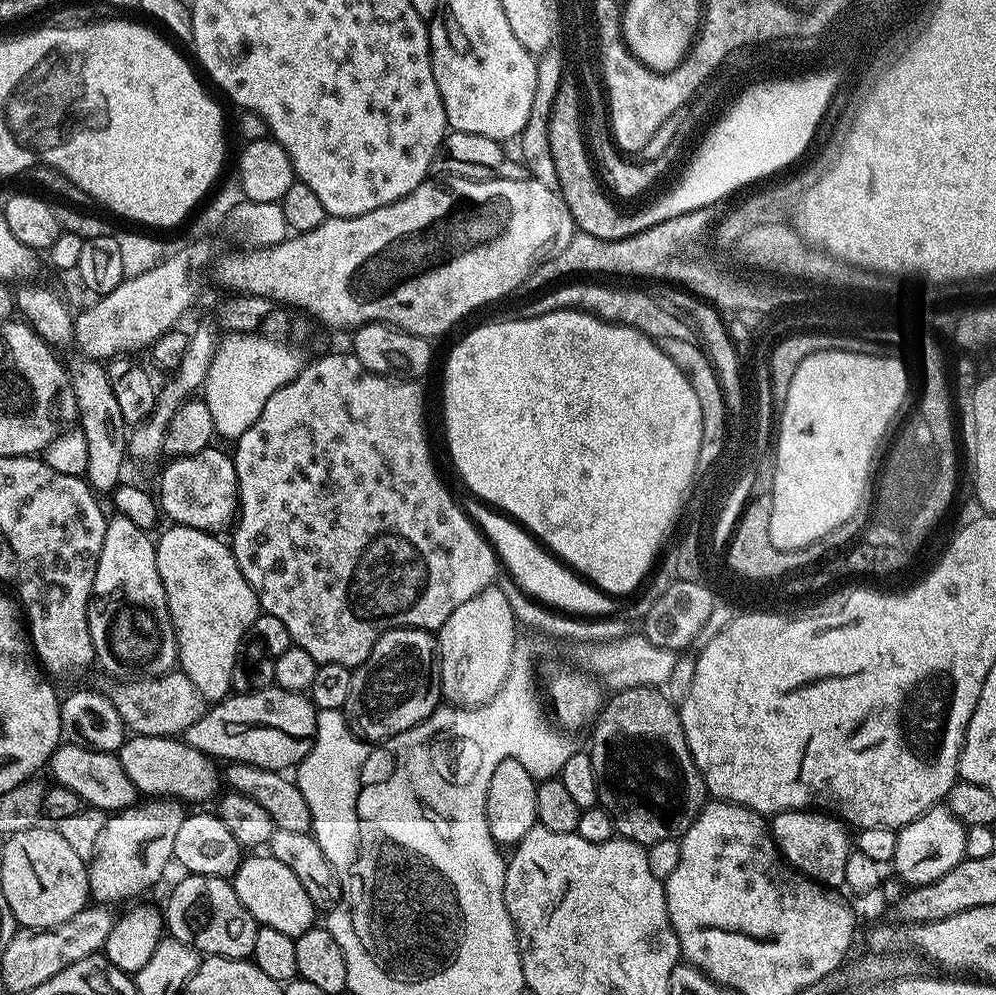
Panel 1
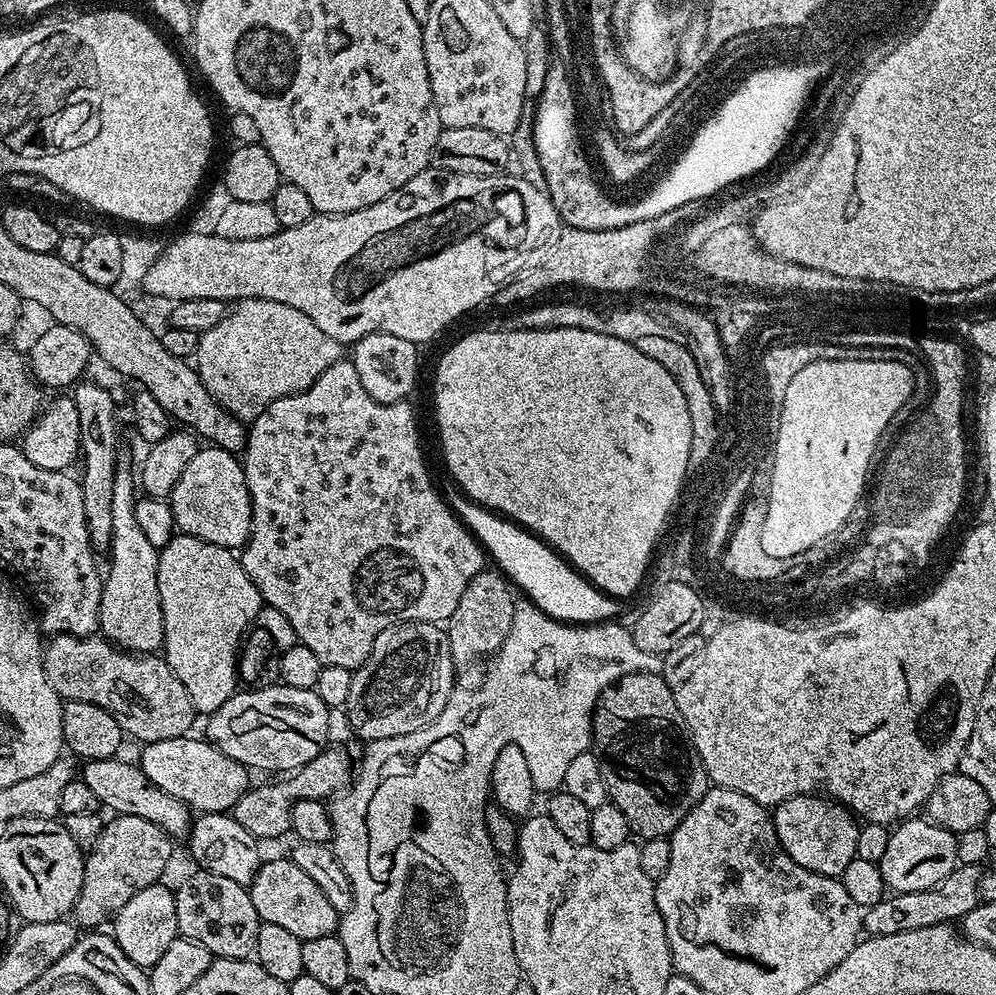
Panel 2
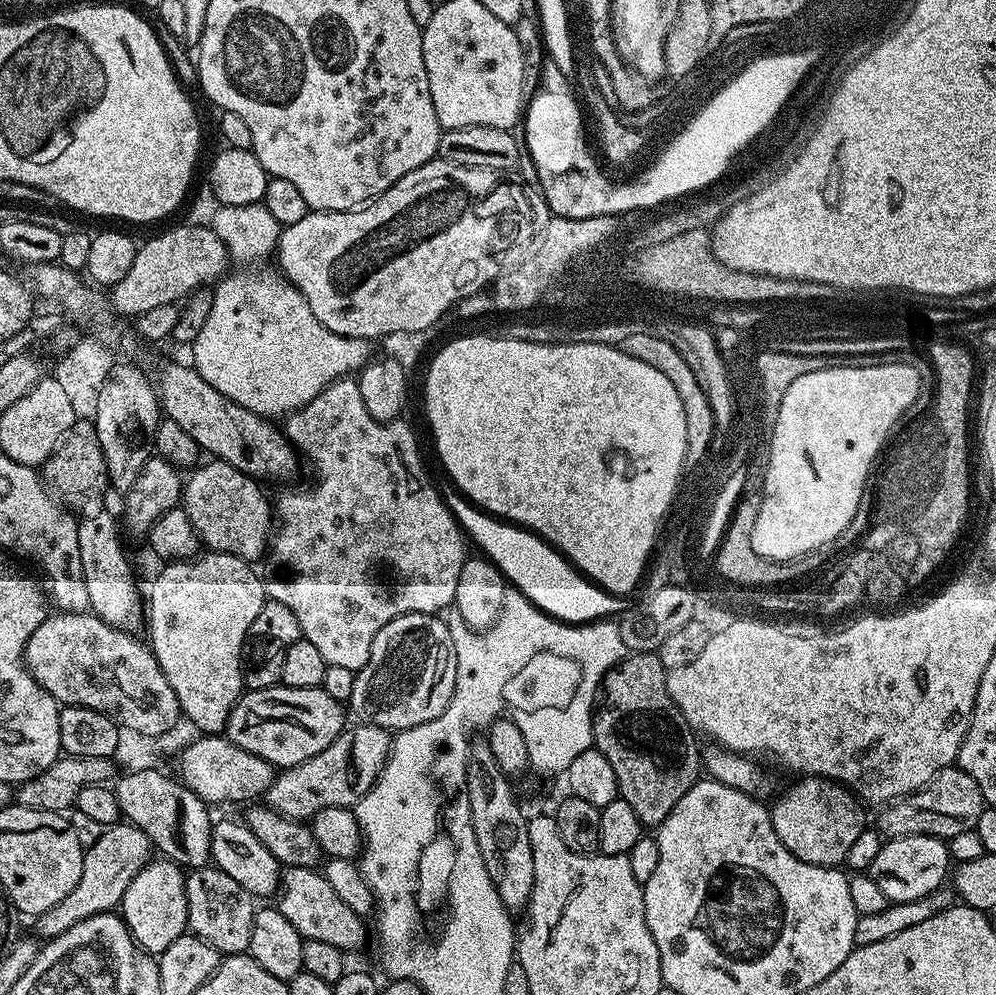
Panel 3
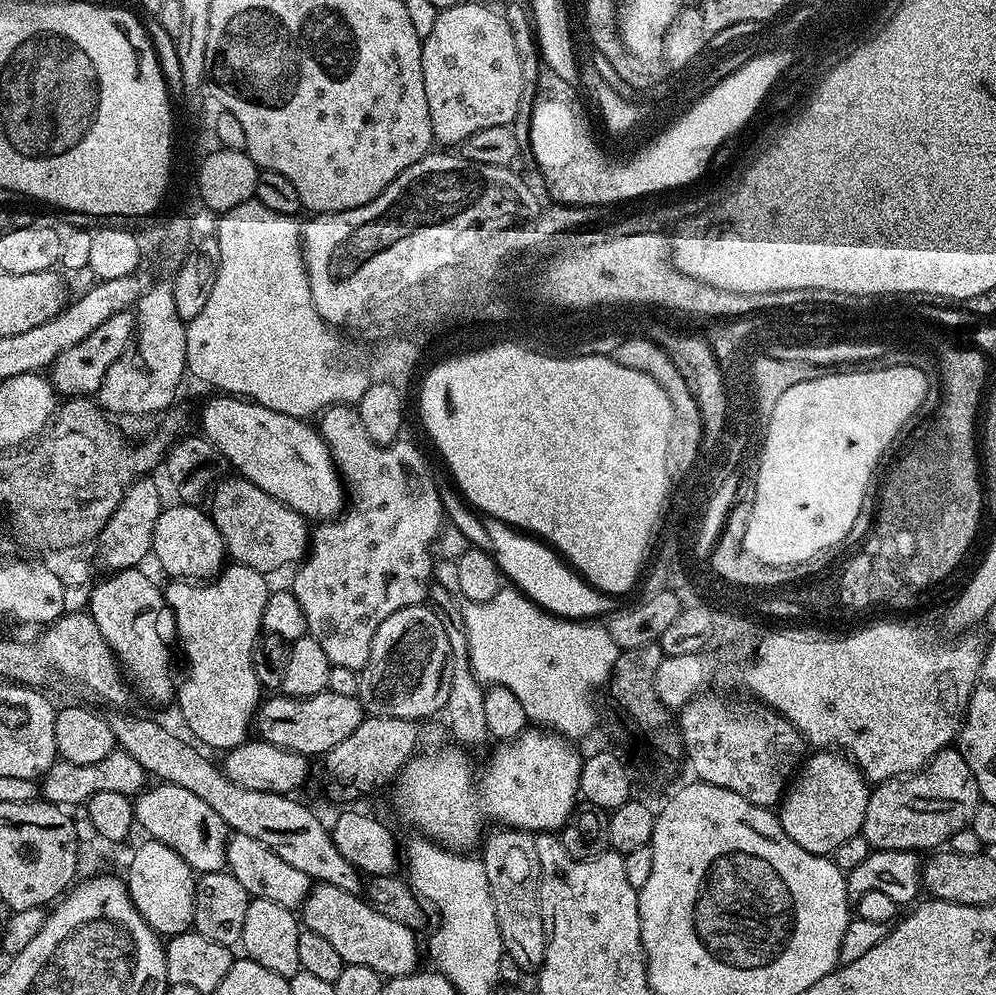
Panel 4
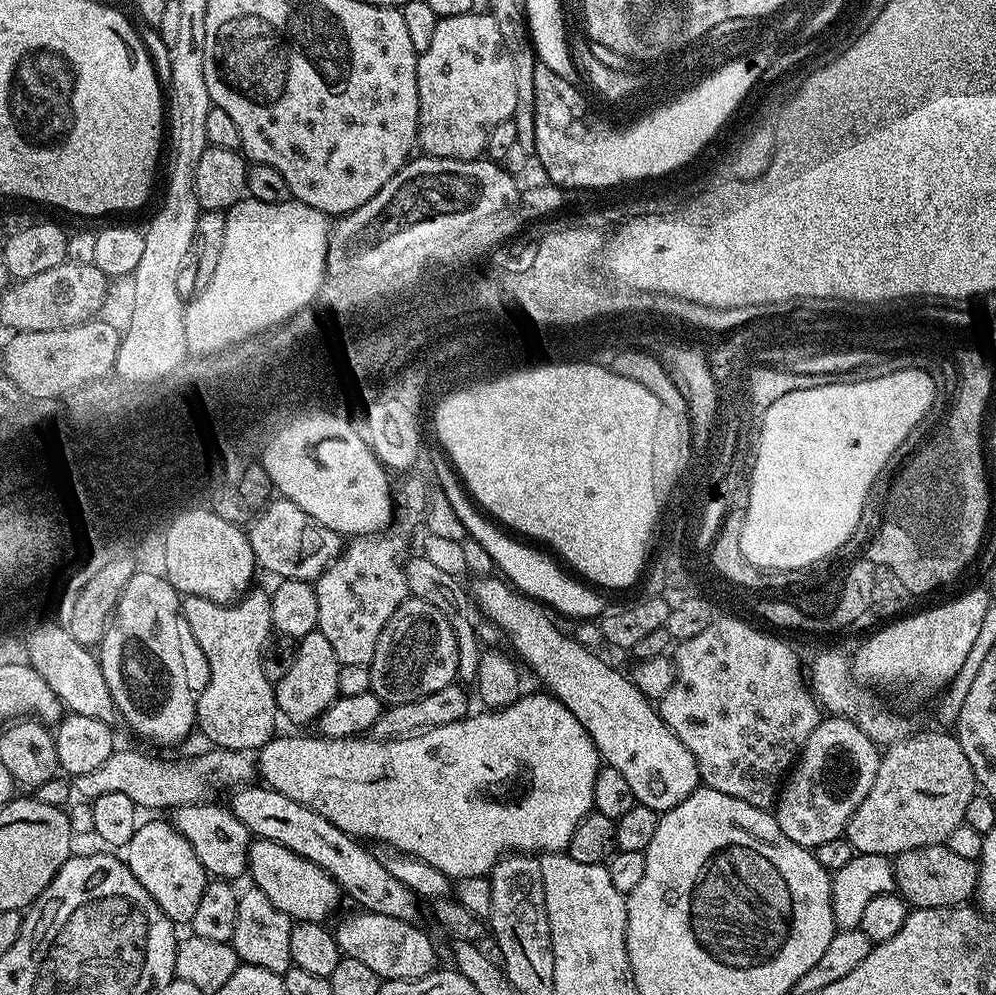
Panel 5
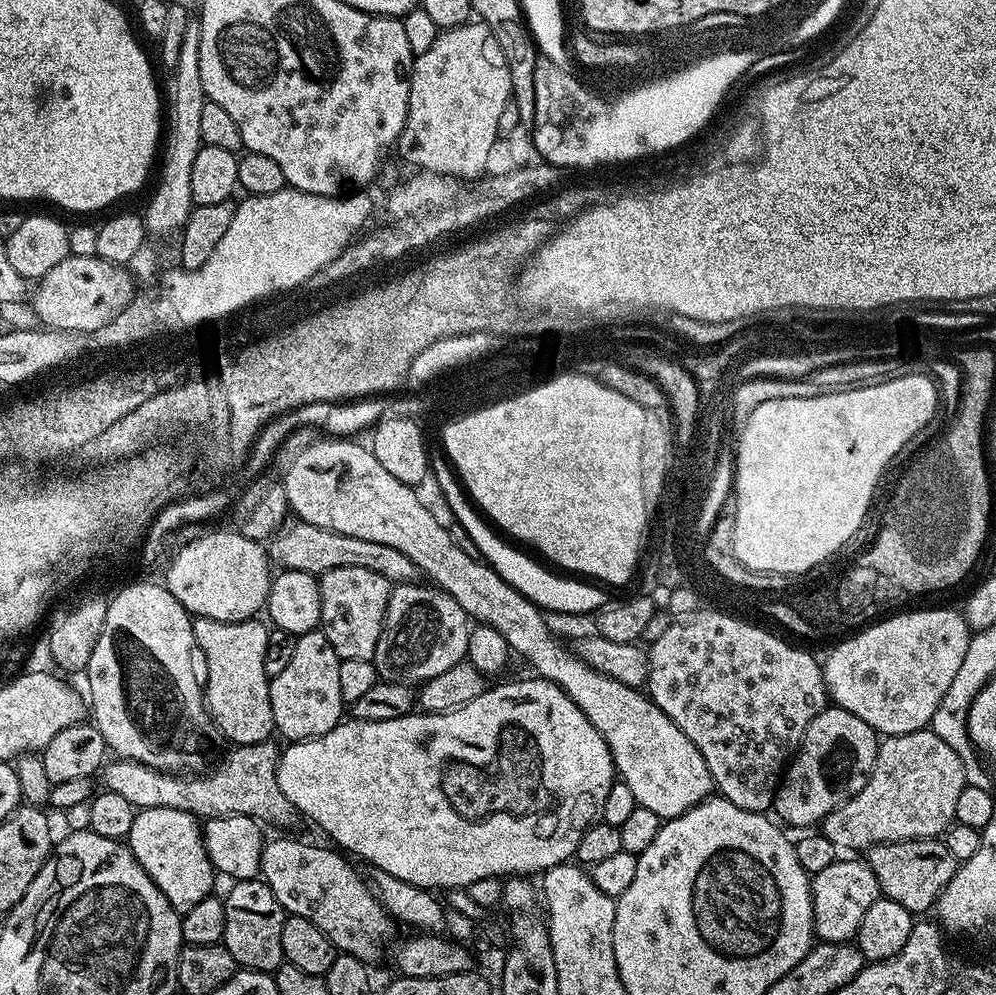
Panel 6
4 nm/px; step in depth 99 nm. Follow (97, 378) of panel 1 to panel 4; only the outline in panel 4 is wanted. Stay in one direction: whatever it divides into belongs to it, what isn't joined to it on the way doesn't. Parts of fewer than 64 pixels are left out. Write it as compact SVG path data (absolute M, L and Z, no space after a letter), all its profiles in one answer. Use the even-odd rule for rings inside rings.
M139 567L121 568L108 574L108 577L97 586L92 592L92 608L90 615L92 621L102 630L102 638L112 648L112 653L120 661L120 667L131 687L137 693L140 692L148 700L153 700L156 704L164 704L171 701L174 696L174 680L172 684L172 656L168 653L168 644L164 641L164 632L160 629L160 623L166 617L166 605L164 603L164 593L147 576L140 572Z

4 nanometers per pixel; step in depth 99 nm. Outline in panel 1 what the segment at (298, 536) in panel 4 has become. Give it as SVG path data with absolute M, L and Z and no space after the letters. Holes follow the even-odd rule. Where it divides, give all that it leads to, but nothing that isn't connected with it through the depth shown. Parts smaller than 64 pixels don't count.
M216 446L203 448L193 456L177 456L167 461L164 473L160 476L160 496L158 494L158 508L161 513L169 516L172 524L185 524L203 532L219 533L219 528L227 529L233 523L238 512L238 482L236 478L236 461L231 455L219 452Z

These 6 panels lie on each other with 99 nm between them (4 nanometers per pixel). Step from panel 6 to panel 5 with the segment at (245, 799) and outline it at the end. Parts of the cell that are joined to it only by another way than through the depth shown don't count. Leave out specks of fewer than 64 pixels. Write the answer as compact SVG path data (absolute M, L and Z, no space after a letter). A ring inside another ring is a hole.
M215 746L207 749L201 756L193 760L158 760L147 756L144 752L135 752L132 748L117 747L98 766L98 770L90 770L90 774L75 777L74 792L81 801L90 802L98 798L98 794L126 794L137 809L168 808L175 810L187 804L206 804L217 799L219 788L235 790L253 783L258 768L253 757L247 752L235 752L229 748Z

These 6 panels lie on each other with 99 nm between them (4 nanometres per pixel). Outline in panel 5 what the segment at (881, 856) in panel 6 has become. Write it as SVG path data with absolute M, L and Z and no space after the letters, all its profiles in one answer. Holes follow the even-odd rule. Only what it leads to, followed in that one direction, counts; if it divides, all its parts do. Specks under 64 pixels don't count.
M947 843L906 850L895 857L892 873L896 876L896 892L912 908L951 908L963 905L977 895L977 884L980 881L977 861L954 854Z

